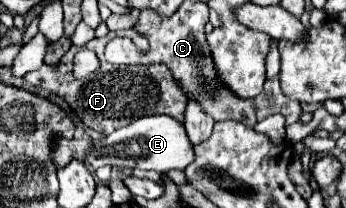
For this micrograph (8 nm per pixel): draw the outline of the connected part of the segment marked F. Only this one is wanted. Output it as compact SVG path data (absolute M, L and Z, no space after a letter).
M92 39L84 47L94 51L100 59L100 69L84 79L76 79L72 75L72 53L78 53L80 47L72 45L58 65L44 65L38 71L26 73L24 81L28 81L34 87L46 89L62 99L72 107L74 115L92 131L98 131L102 135L110 135L112 131L120 129L122 125L128 125L130 121L144 117L144 115L158 115L166 113L174 119L182 121L182 111L186 109L186 99L182 93L182 87L174 79L172 71L160 63L160 65L126 65L126 67L114 67L104 59L104 45L106 39Z

